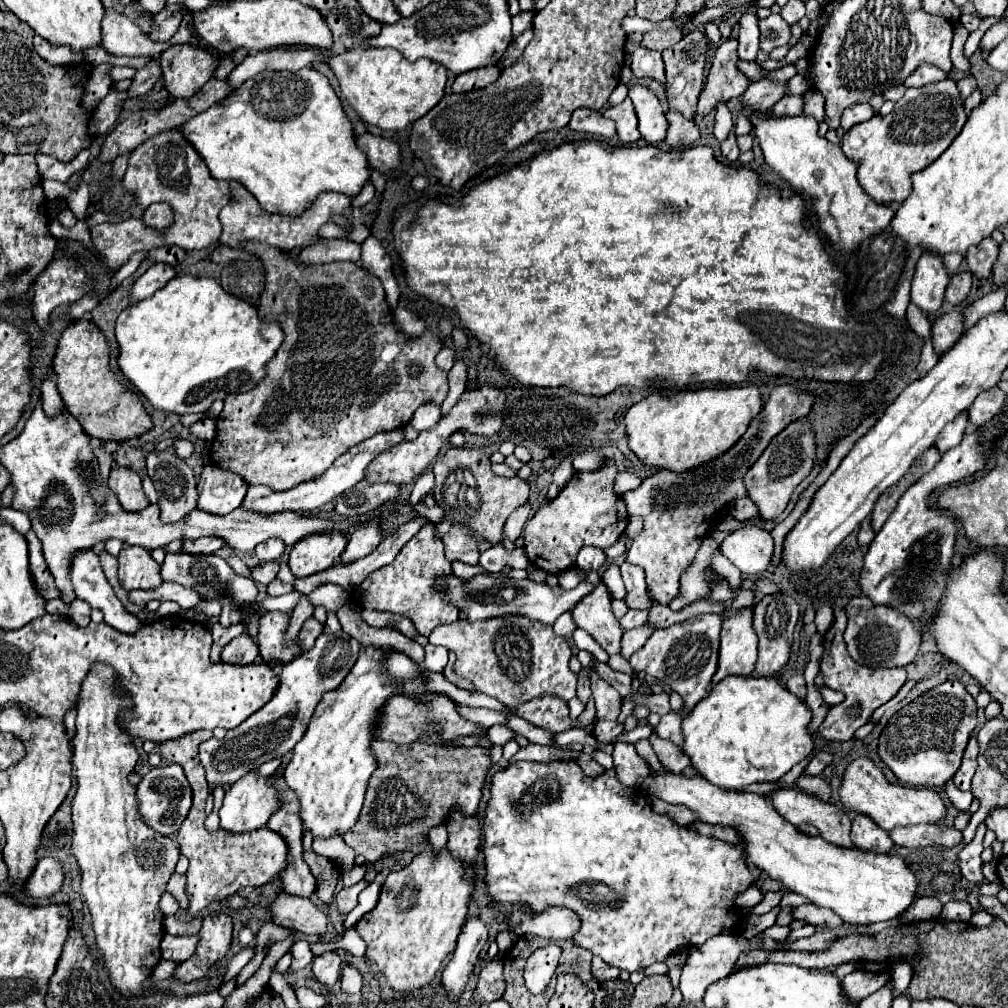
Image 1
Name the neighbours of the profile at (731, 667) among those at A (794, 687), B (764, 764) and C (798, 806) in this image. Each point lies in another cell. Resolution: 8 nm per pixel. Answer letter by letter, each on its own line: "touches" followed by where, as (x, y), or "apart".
A: apart
B: touches (731, 675)
C: apart

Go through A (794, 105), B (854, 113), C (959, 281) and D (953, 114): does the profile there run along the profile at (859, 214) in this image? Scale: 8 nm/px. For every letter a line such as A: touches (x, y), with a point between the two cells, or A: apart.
A: touches (782, 116)
B: apart
C: apart
D: touches (858, 180)

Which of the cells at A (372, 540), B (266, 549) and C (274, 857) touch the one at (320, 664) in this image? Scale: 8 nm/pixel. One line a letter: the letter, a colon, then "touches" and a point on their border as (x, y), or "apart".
A: apart
B: apart
C: touches (200, 760)

